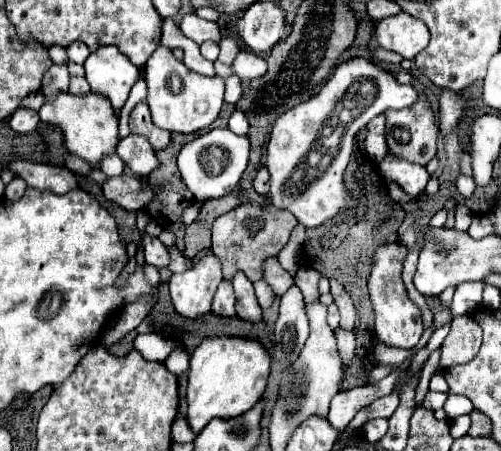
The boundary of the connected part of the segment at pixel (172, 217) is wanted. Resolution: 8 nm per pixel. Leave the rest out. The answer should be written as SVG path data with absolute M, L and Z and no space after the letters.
M224 103L222 110L218 116L218 118L211 124L209 127L205 127L197 132L189 134L189 136L181 136L181 134L173 134L173 138L171 138L171 142L169 142L169 146L165 148L165 150L159 150L157 152L157 158L159 158L159 166L147 176L147 184L151 186L151 190L153 190L153 200L147 204L147 206L143 206L143 210L161 226L161 228L165 228L165 230L171 230L173 234L175 234L175 238L177 238L177 242L175 242L175 246L179 248L179 244L183 244L183 236L185 236L185 226L181 226L181 212L189 206L189 204L193 204L193 196L189 196L189 192L187 192L187 188L181 184L181 176L177 178L177 154L181 152L181 148L187 144L187 142L191 142L191 140L195 140L198 136L209 132L210 130L217 127L227 127L228 119L231 116L231 113L234 111L234 105Z

